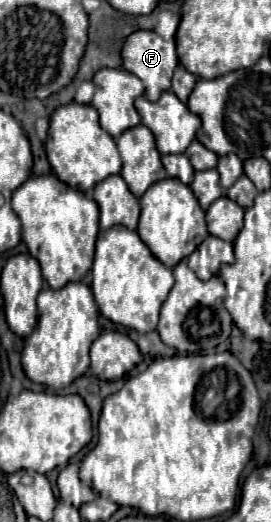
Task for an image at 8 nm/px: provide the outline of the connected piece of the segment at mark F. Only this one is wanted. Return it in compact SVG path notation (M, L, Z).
M138 30L128 36L122 48L124 68L134 72L146 86L144 94L148 100L158 100L158 96L170 90L172 72L178 66L174 40L164 40L154 32Z

